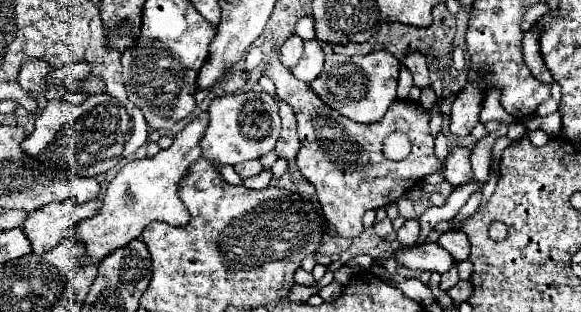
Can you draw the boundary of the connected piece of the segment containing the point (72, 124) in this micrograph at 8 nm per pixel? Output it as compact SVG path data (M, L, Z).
M103 92L103 94L89 96L79 106L71 104L67 100L49 100L45 110L41 112L41 116L35 122L33 134L23 140L23 150L27 154L43 160L45 164L63 168L75 176L97 176L97 174L103 174L109 168L117 166L123 158L131 156L139 146L143 146L147 142L147 136L149 136L149 126L143 118L141 110L137 106L133 106L133 102L129 102L129 100L119 102L119 100L111 98L107 92Z

